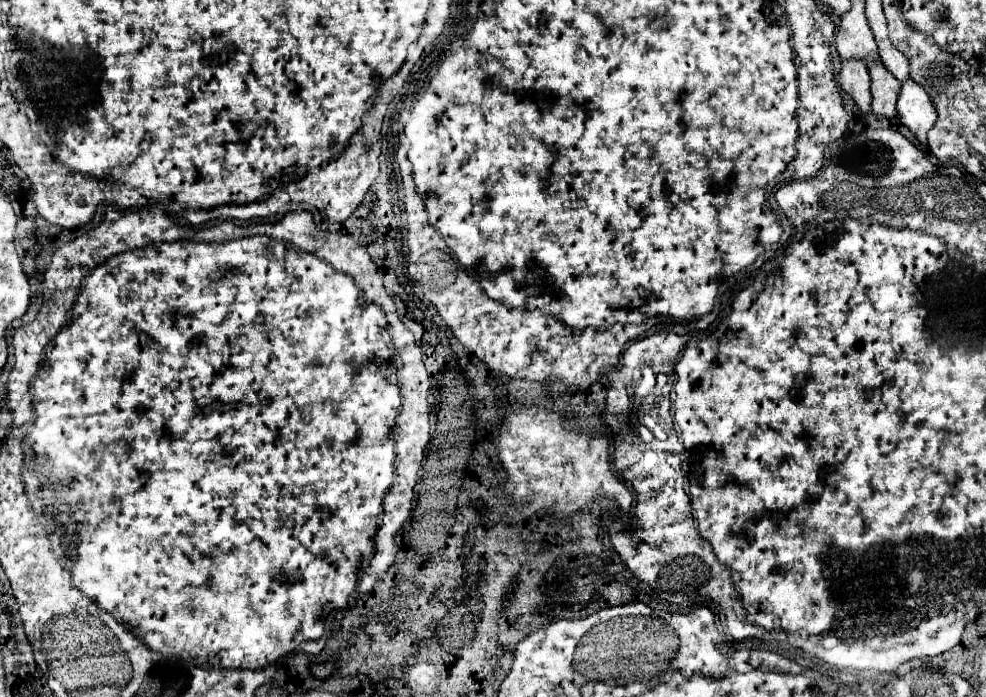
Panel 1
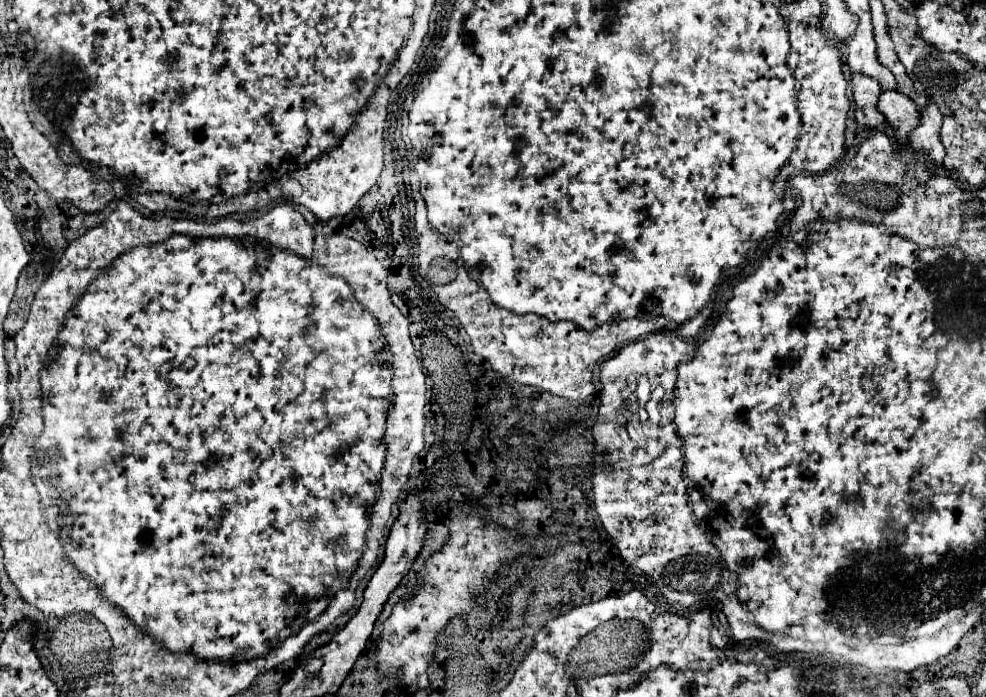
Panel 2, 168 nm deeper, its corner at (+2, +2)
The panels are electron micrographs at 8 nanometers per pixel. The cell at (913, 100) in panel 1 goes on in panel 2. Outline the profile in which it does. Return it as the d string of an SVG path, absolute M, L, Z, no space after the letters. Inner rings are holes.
M926 104L920 110L920 124L910 132L910 146L916 152L926 154L930 160L934 160L938 166L944 158L944 146L940 142L940 126L942 126L942 114L936 104Z

